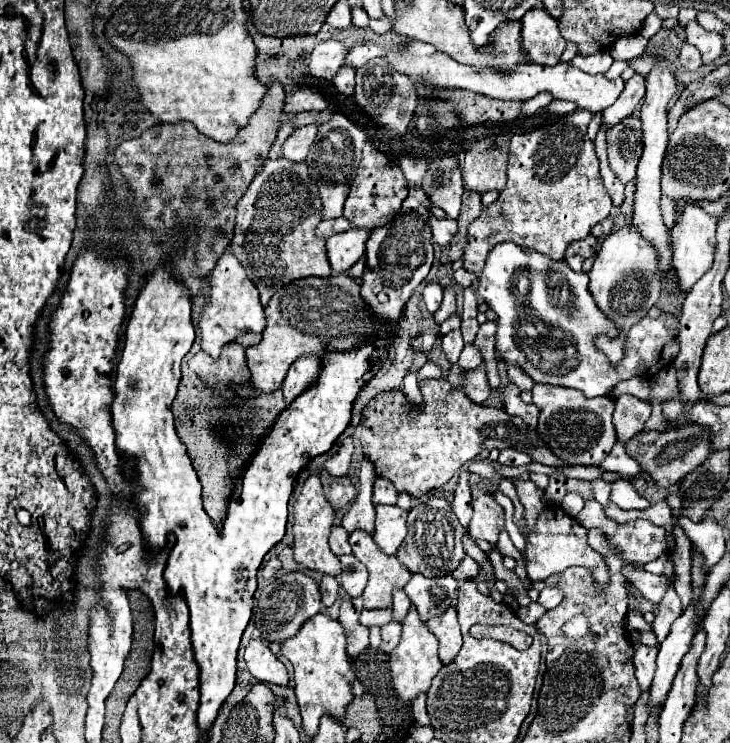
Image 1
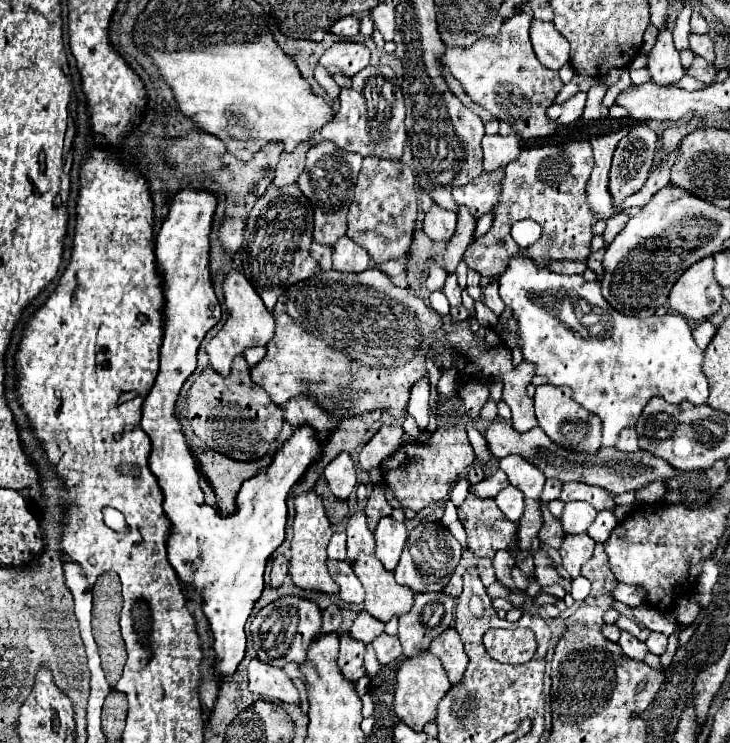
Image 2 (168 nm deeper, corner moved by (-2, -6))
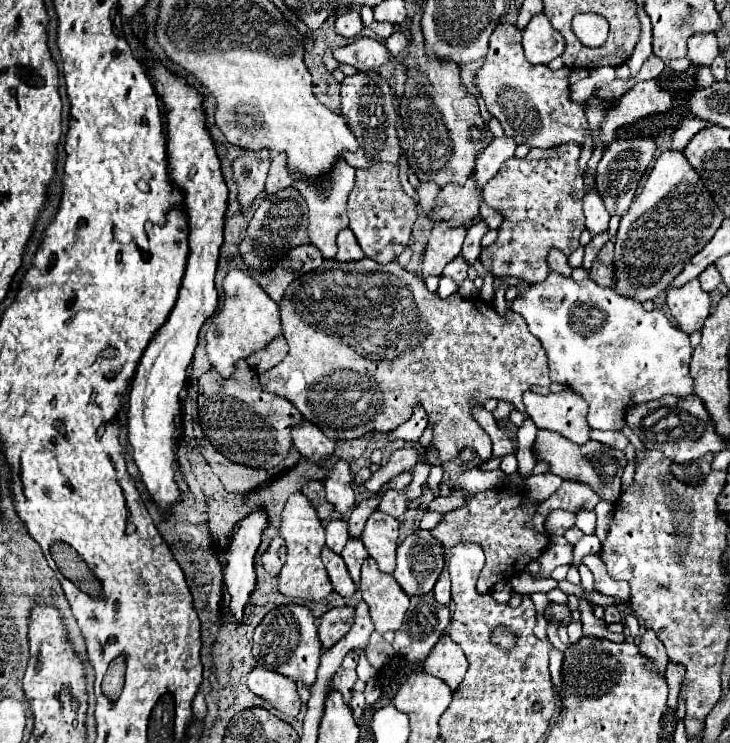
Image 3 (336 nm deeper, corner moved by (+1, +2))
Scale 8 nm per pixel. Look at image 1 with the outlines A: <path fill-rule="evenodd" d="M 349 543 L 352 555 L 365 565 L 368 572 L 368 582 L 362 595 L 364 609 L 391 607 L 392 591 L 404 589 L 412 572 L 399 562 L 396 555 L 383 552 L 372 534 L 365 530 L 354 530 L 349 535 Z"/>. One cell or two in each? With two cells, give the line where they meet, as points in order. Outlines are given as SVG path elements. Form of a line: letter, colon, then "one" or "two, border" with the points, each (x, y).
A: one

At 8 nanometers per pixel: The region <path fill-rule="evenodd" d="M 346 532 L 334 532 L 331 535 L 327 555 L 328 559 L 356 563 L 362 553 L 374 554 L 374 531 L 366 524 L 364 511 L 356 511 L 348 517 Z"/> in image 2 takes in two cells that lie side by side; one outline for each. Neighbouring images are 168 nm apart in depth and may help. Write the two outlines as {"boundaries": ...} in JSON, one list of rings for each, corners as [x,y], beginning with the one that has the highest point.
{"boundaries":[[[[363,510],[356,511],[347,520],[346,561],[352,565],[362,553],[374,554],[374,531],[369,530]]],[[[334,532],[327,548],[328,559],[346,561],[346,553],[346,532]]]]}

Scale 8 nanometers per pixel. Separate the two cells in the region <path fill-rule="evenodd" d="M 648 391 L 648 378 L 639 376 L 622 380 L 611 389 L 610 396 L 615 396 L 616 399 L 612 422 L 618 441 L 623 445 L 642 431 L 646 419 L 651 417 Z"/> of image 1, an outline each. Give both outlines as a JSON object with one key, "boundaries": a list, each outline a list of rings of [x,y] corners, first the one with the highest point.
{"boundaries":[[[[633,376],[616,383],[616,387],[611,389],[610,396],[631,394],[648,401],[648,391],[650,391],[648,378]]],[[[631,394],[615,396],[612,422],[618,441],[625,445],[628,439],[642,431],[646,419],[651,417],[649,402]]]]}

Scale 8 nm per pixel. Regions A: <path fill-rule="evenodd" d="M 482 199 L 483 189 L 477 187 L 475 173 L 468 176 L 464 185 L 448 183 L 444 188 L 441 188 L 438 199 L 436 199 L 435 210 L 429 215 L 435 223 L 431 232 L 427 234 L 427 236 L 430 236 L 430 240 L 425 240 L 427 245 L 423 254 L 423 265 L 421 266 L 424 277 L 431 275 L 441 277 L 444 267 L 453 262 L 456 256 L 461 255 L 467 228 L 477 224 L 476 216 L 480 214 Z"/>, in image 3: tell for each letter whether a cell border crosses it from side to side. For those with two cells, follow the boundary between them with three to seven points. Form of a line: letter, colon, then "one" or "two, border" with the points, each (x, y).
A: two, border (435, 221), (447, 219), (453, 224), (461, 224), (466, 228)

